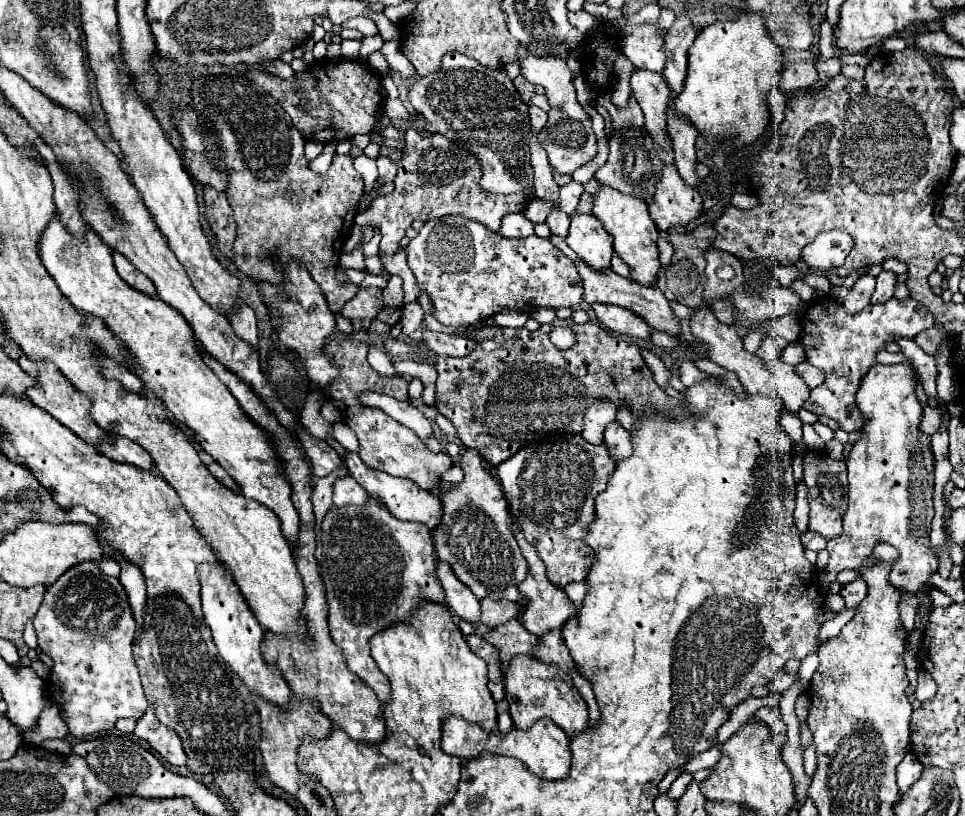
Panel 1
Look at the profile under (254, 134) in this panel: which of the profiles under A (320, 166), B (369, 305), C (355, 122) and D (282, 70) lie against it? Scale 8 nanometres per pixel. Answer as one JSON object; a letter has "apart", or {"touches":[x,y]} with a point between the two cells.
{"A":{"touches":[321,174]},"B":{"touches":[349,299]},"C":{"touches":[279,106]},"D":"apart"}

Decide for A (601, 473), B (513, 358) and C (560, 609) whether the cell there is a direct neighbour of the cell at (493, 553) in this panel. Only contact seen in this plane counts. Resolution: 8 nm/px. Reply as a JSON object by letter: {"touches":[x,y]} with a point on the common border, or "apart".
{"A":{"touches":[503,493]},"B":{"touches":[476,451]},"C":{"touches":[523,558]}}

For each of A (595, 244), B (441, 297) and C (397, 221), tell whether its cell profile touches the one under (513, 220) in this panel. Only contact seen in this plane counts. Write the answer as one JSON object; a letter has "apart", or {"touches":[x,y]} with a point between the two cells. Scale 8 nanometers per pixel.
{"A":"apart","B":{"touches":[513,237]},"C":{"touches":[508,214]}}

